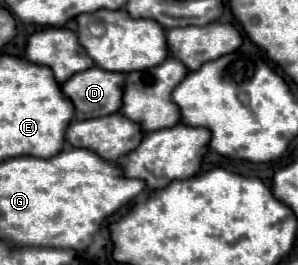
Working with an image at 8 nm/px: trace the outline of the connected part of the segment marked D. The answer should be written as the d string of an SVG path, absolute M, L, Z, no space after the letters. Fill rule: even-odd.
M91 67L85 73L73 75L61 85L61 91L73 103L75 119L83 121L113 115L121 109L123 79L123 73L109 73L99 67Z

